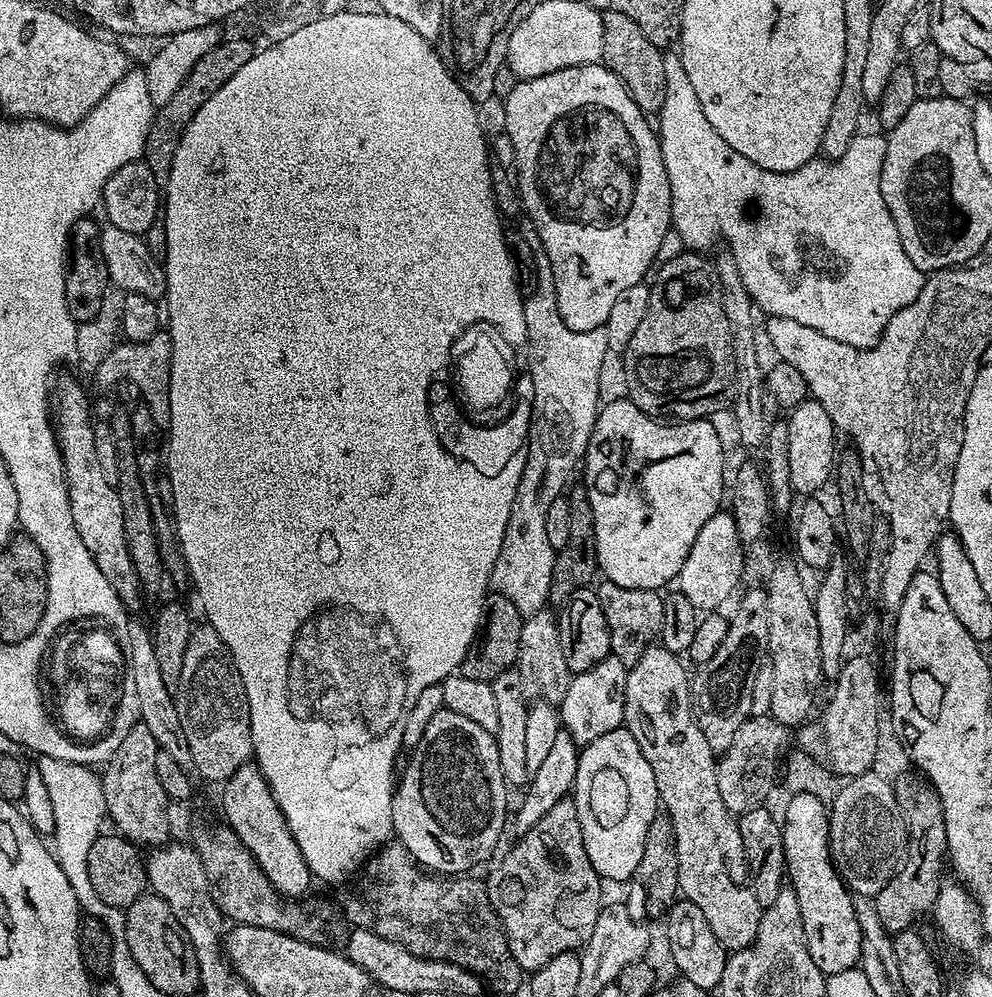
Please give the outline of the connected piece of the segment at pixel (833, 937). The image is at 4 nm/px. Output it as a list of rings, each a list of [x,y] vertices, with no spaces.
[[[796,792],[787,800],[782,823],[786,880],[798,898],[798,910],[802,910],[802,930],[806,934],[810,958],[814,958],[814,966],[818,966],[818,970],[822,970],[825,977],[857,967],[862,950],[862,932],[859,930],[858,919],[854,912],[852,900],[854,896],[832,862],[832,849],[828,842],[829,815],[829,805],[823,799],[814,794]]]

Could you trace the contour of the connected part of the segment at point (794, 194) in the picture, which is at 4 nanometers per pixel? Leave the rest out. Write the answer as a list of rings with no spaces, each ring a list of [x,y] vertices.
[[[668,54],[664,57],[666,70],[666,102],[662,102],[662,110],[658,114],[658,135],[660,149],[666,166],[666,174],[670,178],[672,191],[672,228],[680,235],[681,245],[692,250],[704,250],[708,240],[719,234],[722,239],[728,240],[727,251],[732,252],[734,261],[737,262],[738,274],[742,278],[742,286],[749,292],[749,297],[757,309],[768,316],[781,316],[790,318],[793,322],[802,322],[802,326],[810,326],[810,330],[818,330],[818,334],[826,334],[826,338],[834,338],[834,342],[846,342],[846,346],[855,348],[873,348],[876,341],[884,333],[885,326],[899,308],[910,306],[918,298],[926,276],[910,262],[906,250],[902,250],[902,242],[898,238],[898,226],[894,226],[894,218],[890,218],[890,210],[886,210],[886,201],[882,199],[882,162],[886,158],[886,139],[881,136],[864,136],[857,134],[852,139],[850,146],[846,146],[846,154],[842,158],[830,160],[817,158],[806,162],[798,170],[789,172],[775,172],[762,170],[762,166],[754,166],[750,158],[742,158],[734,146],[726,146],[722,134],[706,122],[706,114],[702,114],[702,102],[698,102],[698,94],[694,94],[694,86],[690,77],[682,66],[679,55]]]

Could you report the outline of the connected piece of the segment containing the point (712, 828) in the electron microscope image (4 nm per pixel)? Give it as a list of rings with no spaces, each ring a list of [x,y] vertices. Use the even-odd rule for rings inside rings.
[[[650,646],[640,655],[638,662],[627,669],[624,678],[623,727],[635,736],[646,762],[650,762],[650,770],[654,770],[654,782],[658,786],[660,804],[674,826],[679,895],[694,902],[694,906],[702,910],[710,930],[714,930],[714,938],[718,938],[725,950],[729,953],[740,952],[754,942],[762,909],[758,906],[758,898],[754,898],[754,890],[748,884],[748,863],[744,857],[737,817],[726,810],[722,794],[718,794],[718,760],[692,713],[690,676],[689,673],[684,673],[680,660],[677,653],[662,646]]]

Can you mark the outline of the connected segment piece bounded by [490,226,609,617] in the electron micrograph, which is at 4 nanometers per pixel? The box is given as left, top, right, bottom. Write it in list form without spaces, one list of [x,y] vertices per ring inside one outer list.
[[[525,227],[523,247],[534,254],[534,270],[538,274],[538,290],[524,297],[526,310],[526,360],[528,356],[528,372],[532,375],[532,396],[530,395],[530,419],[528,422],[528,438],[526,441],[526,466],[522,470],[522,478],[518,482],[518,490],[514,498],[514,506],[510,510],[510,522],[506,522],[506,538],[502,538],[502,550],[498,554],[498,562],[494,562],[492,571],[492,592],[502,594],[518,606],[520,613],[532,616],[543,611],[549,603],[550,578],[554,574],[554,562],[557,549],[550,546],[546,539],[546,510],[569,487],[573,479],[572,471],[581,467],[584,452],[590,442],[590,434],[594,430],[596,413],[601,407],[600,375],[604,372],[604,356],[609,355],[606,334],[603,328],[586,330],[570,330],[566,322],[562,322],[562,314],[558,314],[556,291],[554,290],[554,274],[550,266],[550,258],[542,246],[542,238],[538,238],[538,230]]]

